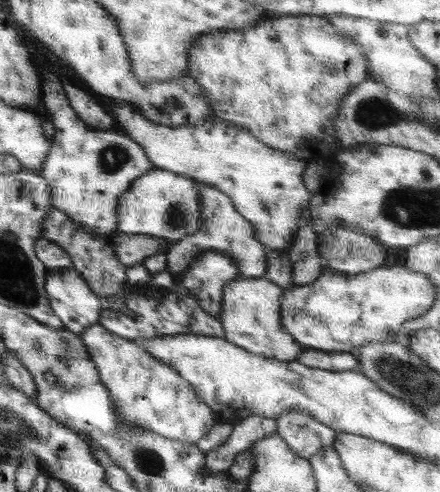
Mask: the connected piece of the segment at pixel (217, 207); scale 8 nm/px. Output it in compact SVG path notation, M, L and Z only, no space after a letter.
M198 183L200 186L200 225L199 230L191 236L184 237L170 246L167 256L166 270L177 280L184 276L190 264L202 253L214 251L228 255L238 267L239 278L254 278L266 276L266 259L268 251L255 235L251 222L244 218L234 208L232 199L208 183Z

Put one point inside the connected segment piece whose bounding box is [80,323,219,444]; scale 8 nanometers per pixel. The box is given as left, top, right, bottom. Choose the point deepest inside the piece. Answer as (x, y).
(147, 392)

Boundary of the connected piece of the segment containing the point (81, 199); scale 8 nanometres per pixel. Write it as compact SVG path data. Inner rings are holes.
M40 64L44 74L44 102L55 133L41 175L50 187L50 203L78 221L87 232L111 238L116 227L116 200L129 185L155 168L144 149L132 137L115 127L100 130L88 126L68 103L58 76L48 64Z

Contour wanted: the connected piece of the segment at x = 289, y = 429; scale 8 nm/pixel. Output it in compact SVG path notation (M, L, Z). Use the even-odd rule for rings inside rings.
M289 411L277 419L277 432L297 455L310 459L318 450L332 448L336 432L303 411Z

